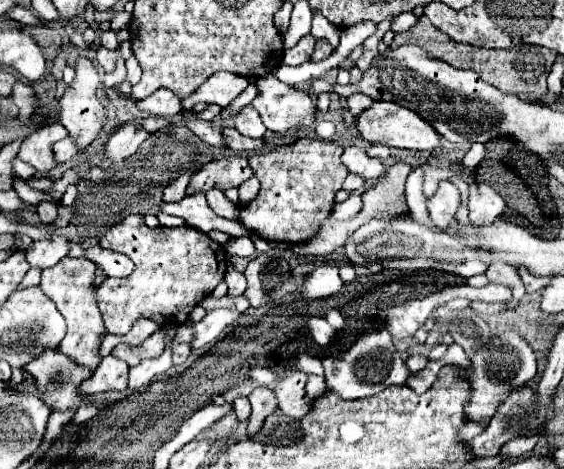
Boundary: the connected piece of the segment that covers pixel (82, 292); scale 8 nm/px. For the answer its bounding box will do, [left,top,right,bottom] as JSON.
[40,257,106,373]

